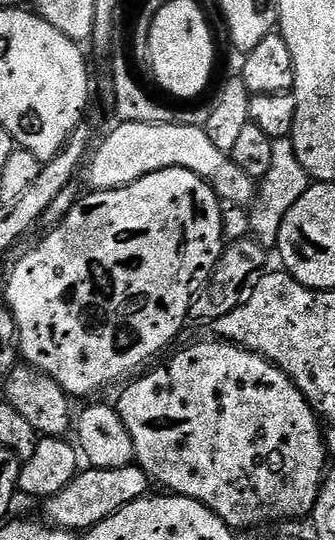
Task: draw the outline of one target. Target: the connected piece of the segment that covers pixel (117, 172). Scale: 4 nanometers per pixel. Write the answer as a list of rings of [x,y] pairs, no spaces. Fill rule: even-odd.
[[[120,122],[118,126],[103,140],[100,138],[97,146],[90,152],[85,175],[87,171],[87,183],[91,191],[124,187],[149,173],[176,167],[189,169],[189,173],[197,173],[197,177],[204,179],[224,204],[236,203],[237,206],[246,208],[256,198],[256,180],[247,176],[233,162],[228,152],[217,149],[217,145],[209,141],[209,133],[203,127],[194,127],[188,123],[145,125],[125,122]]]

